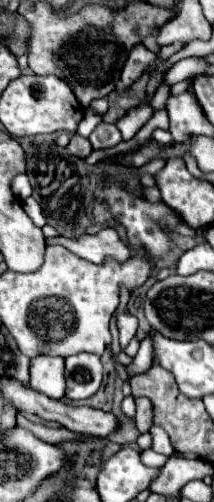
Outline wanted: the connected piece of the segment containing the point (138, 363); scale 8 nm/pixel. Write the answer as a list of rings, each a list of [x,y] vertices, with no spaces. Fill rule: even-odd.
[[[147,336],[147,338],[141,342],[141,348],[139,348],[137,356],[133,358],[133,362],[131,362],[129,366],[125,366],[125,372],[127,372],[129,376],[147,372],[147,370],[151,368],[151,364],[153,364],[153,356],[149,354],[149,348],[151,348],[151,340],[149,340],[149,336]]]

